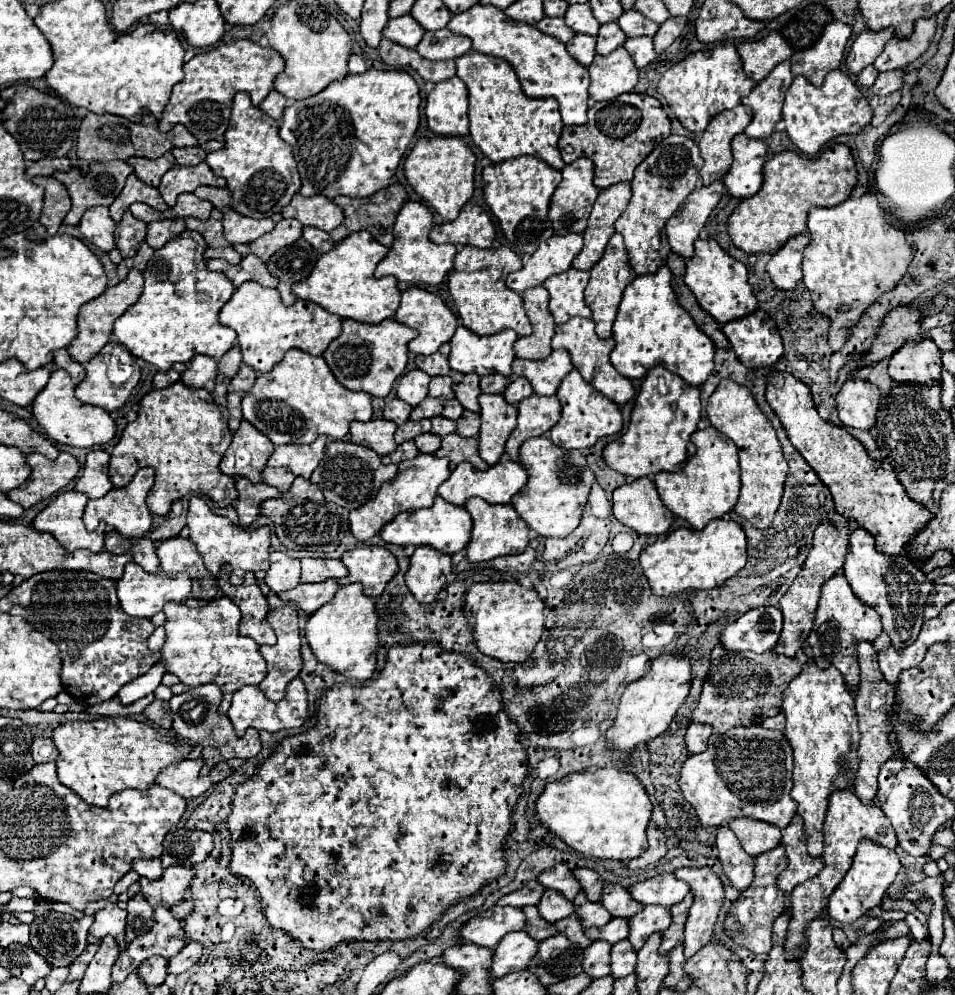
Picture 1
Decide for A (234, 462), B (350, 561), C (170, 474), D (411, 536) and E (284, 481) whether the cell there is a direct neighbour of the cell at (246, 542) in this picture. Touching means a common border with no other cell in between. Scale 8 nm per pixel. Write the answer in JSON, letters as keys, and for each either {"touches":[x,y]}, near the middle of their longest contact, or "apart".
{"A":"apart","B":"apart","C":{"touches":[193,495]},"D":"apart","E":"apart"}

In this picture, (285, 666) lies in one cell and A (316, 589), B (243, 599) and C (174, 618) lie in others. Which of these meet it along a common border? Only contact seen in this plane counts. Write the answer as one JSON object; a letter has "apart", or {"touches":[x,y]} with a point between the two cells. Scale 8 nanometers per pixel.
{"A":{"touches":[291,603]},"B":{"touches":[272,629]},"C":{"touches":[265,662]}}

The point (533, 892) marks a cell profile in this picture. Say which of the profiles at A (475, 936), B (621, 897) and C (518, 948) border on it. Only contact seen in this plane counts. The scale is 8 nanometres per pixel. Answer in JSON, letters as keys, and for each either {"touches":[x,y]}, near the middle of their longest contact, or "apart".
{"A":{"touches":[509,906]},"B":"apart","C":"apart"}

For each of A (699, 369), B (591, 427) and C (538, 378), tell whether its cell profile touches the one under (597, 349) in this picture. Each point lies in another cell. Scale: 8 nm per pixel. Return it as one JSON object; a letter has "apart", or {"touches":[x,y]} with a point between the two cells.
{"A":{"touches":[613,365]},"B":{"touches":[595,387]},"C":{"touches":[569,354]}}

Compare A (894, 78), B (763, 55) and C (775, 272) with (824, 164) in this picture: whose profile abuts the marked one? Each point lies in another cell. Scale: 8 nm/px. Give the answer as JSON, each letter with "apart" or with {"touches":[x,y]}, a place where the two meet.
{"A":"apart","B":"apart","C":{"touches":[787,241]}}

